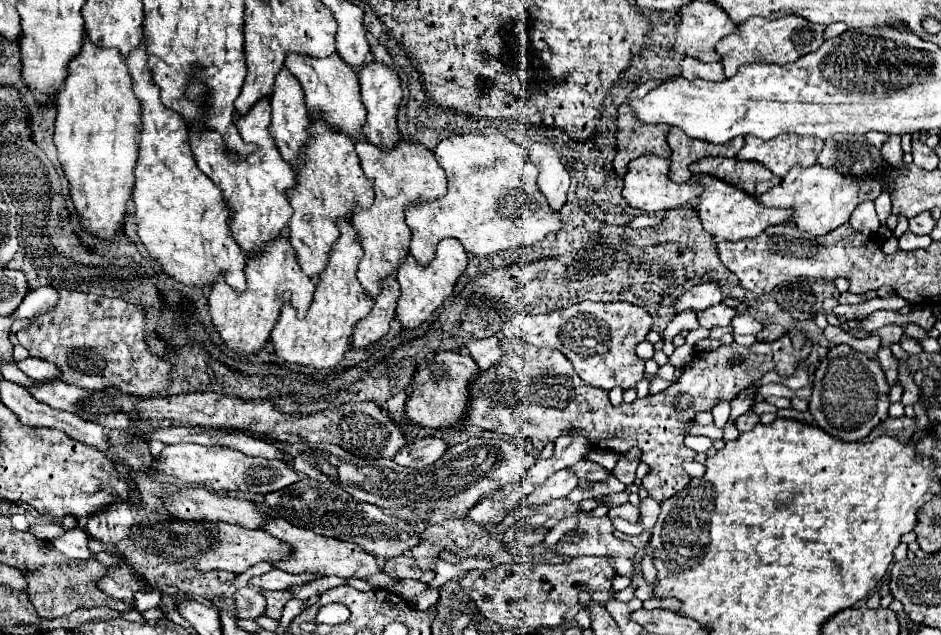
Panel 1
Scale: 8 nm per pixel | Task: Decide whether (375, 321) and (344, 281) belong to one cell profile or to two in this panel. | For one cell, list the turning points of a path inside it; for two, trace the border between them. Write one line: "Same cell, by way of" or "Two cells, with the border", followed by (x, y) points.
Two cells, with the border (352, 344), (351, 339), (354, 333), (354, 326), (363, 317), (366, 317), (367, 313), (370, 313), (370, 310), (373, 308), (374, 305), (373, 299)

